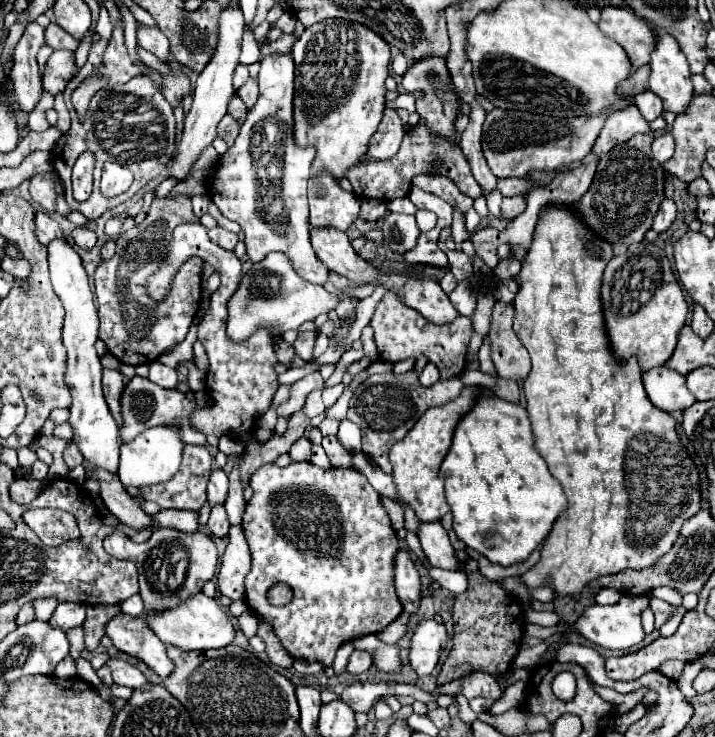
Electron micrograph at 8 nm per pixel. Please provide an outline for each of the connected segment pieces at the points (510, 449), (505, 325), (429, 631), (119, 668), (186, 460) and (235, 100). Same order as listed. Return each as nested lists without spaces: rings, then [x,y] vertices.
[[[489,391],[479,393],[471,409],[459,419],[453,431],[449,453],[441,463],[439,477],[445,483],[447,503],[453,511],[453,531],[467,547],[475,549],[497,565],[513,565],[525,561],[529,553],[537,549],[539,543],[547,537],[559,513],[565,511],[563,489],[559,481],[553,479],[547,463],[533,447],[527,409],[521,403],[505,401],[495,393],[491,395]]]
[[[495,303],[493,315],[491,315],[491,347],[493,347],[493,363],[501,377],[515,379],[521,383],[521,379],[527,377],[527,371],[531,367],[529,353],[519,343],[517,335],[511,329],[513,323],[513,305],[511,303]]]
[[[425,619],[415,625],[409,645],[409,663],[419,677],[431,675],[445,645],[447,645],[445,625],[439,625],[433,619]]]
[[[109,659],[107,665],[111,667],[113,681],[115,681],[117,685],[127,685],[127,687],[131,687],[131,689],[143,689],[143,687],[149,685],[149,681],[145,679],[145,675],[143,675],[137,667],[129,665],[127,661]]]
[[[187,445],[183,449],[183,463],[181,469],[177,471],[177,475],[173,479],[169,479],[167,483],[161,485],[153,485],[153,487],[139,487],[141,495],[147,501],[157,503],[161,509],[193,509],[199,511],[207,499],[205,487],[209,481],[209,473],[211,473],[211,455],[205,447],[201,445]]]
[[[237,93],[231,97],[231,101],[229,101],[229,105],[227,105],[227,111],[229,111],[229,115],[233,115],[237,121],[243,121],[243,115],[247,113],[247,107],[245,107],[243,99],[241,99]]]

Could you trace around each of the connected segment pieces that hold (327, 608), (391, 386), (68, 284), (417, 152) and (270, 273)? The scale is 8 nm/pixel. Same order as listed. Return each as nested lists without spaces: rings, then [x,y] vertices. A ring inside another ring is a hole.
[[[301,461],[301,463],[289,463],[287,467],[279,467],[275,463],[265,463],[261,465],[253,475],[251,475],[251,481],[249,481],[249,487],[253,489],[253,497],[247,501],[247,507],[245,507],[245,513],[243,513],[243,531],[245,531],[245,537],[247,537],[247,543],[249,543],[249,549],[251,549],[251,559],[253,559],[253,565],[251,565],[251,571],[247,573],[245,577],[245,601],[247,601],[247,607],[259,617],[259,621],[267,621],[271,627],[273,627],[273,633],[277,635],[277,639],[281,641],[283,649],[293,657],[293,659],[303,659],[303,661],[309,661],[309,663],[321,663],[325,669],[333,665],[333,659],[335,659],[335,653],[337,649],[347,643],[347,641],[353,641],[357,637],[363,637],[363,635],[369,635],[369,633],[379,633],[383,631],[393,619],[399,617],[399,613],[403,611],[397,595],[395,595],[395,587],[393,587],[393,555],[395,551],[399,549],[399,539],[391,527],[391,521],[389,521],[389,515],[381,503],[381,495],[369,485],[367,477],[357,471],[357,469],[319,469],[317,465],[313,463],[307,463],[307,461]],[[275,583],[287,583],[291,589],[293,589],[293,601],[285,607],[273,607],[267,603],[267,591],[271,585]]]
[[[413,371],[403,375],[393,375],[393,373],[373,375],[355,389],[353,399],[349,403],[347,419],[357,423],[361,429],[363,453],[369,455],[385,473],[391,473],[391,463],[387,457],[391,445],[403,439],[427,409],[449,403],[461,393],[461,389],[463,389],[463,381],[459,377],[451,381],[437,381],[431,387],[421,387],[419,377]]]
[[[53,239],[47,245],[49,251],[49,271],[51,283],[59,299],[65,307],[65,321],[63,321],[63,345],[67,349],[67,387],[71,389],[73,403],[71,403],[71,427],[73,427],[73,443],[79,447],[83,457],[95,465],[117,473],[119,467],[119,427],[103,399],[101,391],[101,363],[95,351],[97,341],[97,309],[93,303],[93,293],[89,289],[87,271],[81,263],[79,253],[67,239]]]
[[[419,123],[417,127],[413,127],[413,131],[409,129],[405,133],[401,149],[397,151],[397,155],[393,155],[387,161],[375,161],[375,163],[367,163],[363,167],[351,167],[347,171],[347,179],[351,181],[355,195],[391,201],[395,197],[405,197],[409,193],[409,189],[411,189],[411,177],[415,177],[419,173],[433,173],[433,171],[451,177],[455,181],[455,185],[465,195],[473,197],[473,199],[481,197],[481,187],[475,181],[475,177],[471,175],[469,163],[467,163],[467,159],[463,159],[463,153],[459,151],[457,143],[449,143],[447,139],[431,137],[429,129],[423,123]]]
[[[271,253],[263,261],[251,265],[243,275],[239,289],[231,295],[227,303],[227,337],[233,343],[245,343],[257,329],[269,329],[271,333],[283,335],[285,331],[297,331],[305,321],[313,321],[317,315],[335,307],[335,295],[327,293],[321,285],[301,279],[283,253]]]

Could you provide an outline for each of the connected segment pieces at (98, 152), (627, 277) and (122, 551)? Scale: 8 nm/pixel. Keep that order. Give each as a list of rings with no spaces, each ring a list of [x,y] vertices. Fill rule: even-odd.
[[[139,75],[133,77],[129,83],[117,85],[115,91],[111,93],[103,93],[97,91],[89,103],[89,111],[85,115],[85,121],[77,119],[77,111],[73,109],[69,97],[71,97],[71,87],[67,87],[63,91],[65,95],[65,103],[69,107],[71,113],[71,129],[55,143],[53,147],[53,163],[55,163],[55,171],[63,183],[65,189],[65,199],[67,203],[75,209],[81,211],[83,215],[87,215],[89,219],[97,219],[99,215],[103,215],[107,209],[113,209],[113,205],[119,205],[127,199],[131,199],[147,181],[155,179],[165,163],[169,161],[169,157],[175,151],[175,117],[173,117],[173,109],[171,105],[163,99],[163,95],[155,89],[153,81],[147,75]],[[83,151],[91,151],[95,153],[95,189],[91,193],[91,197],[83,203],[75,201],[71,195],[71,169],[75,159],[83,153]],[[105,161],[113,161],[119,163],[123,167],[127,167],[133,175],[135,181],[129,187],[129,191],[107,199],[101,189],[99,189],[99,181],[101,181],[101,169]]]
[[[631,243],[627,253],[613,257],[603,275],[601,287],[605,327],[619,359],[637,357],[641,371],[663,365],[677,345],[689,307],[677,283],[665,251],[655,243]]]
[[[159,527],[145,543],[133,543],[125,533],[113,531],[105,539],[105,551],[115,559],[129,559],[137,563],[141,587],[139,595],[143,597],[145,607],[175,607],[179,599],[201,591],[203,583],[215,575],[219,561],[219,553],[211,535],[203,531],[183,533],[169,527]]]

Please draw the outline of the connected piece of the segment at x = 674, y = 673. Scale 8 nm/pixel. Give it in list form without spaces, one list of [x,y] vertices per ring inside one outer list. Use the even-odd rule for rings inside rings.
[[[665,661],[659,665],[659,673],[677,681],[683,675],[683,667],[685,667],[685,663],[681,663],[681,661]]]

